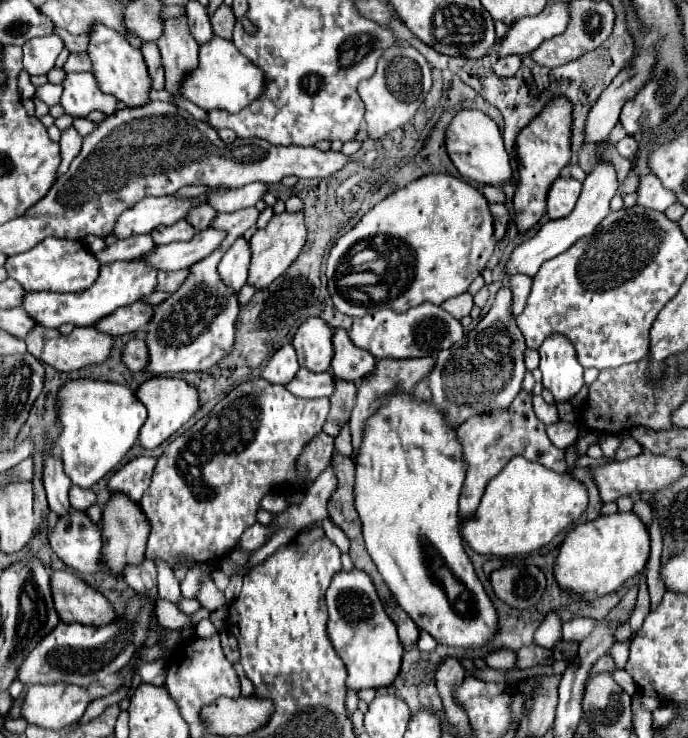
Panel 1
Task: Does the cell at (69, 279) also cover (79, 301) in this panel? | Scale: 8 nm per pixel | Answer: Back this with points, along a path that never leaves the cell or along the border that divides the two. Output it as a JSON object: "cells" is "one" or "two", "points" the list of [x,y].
{"cells":"two","points":[[26,293],[44,291],[56,293],[69,293],[87,290],[87,288],[93,286],[93,284],[97,281],[97,278],[99,277],[100,265]]}

